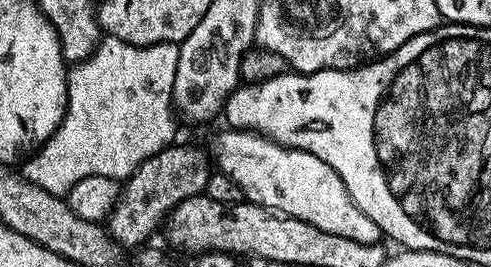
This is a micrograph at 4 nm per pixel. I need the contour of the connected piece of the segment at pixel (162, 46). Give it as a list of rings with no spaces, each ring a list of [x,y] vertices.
[[[106,35],[89,57],[69,68],[66,77],[66,112],[52,137],[21,164],[20,174],[32,185],[40,185],[53,195],[65,196],[84,177],[129,179],[133,171],[156,153],[171,146],[174,139],[174,82],[178,64],[177,43],[157,43],[137,47]]]

